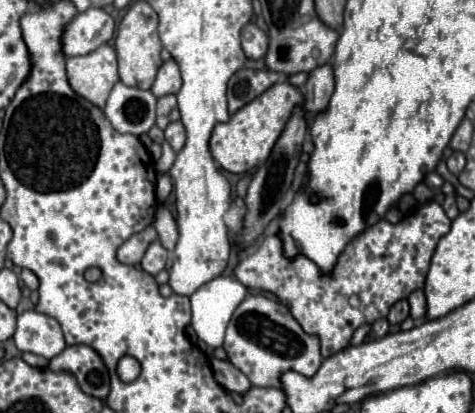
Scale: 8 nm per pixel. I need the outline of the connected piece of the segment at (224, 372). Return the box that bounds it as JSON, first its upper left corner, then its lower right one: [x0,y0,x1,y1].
[211,359,251,393]

